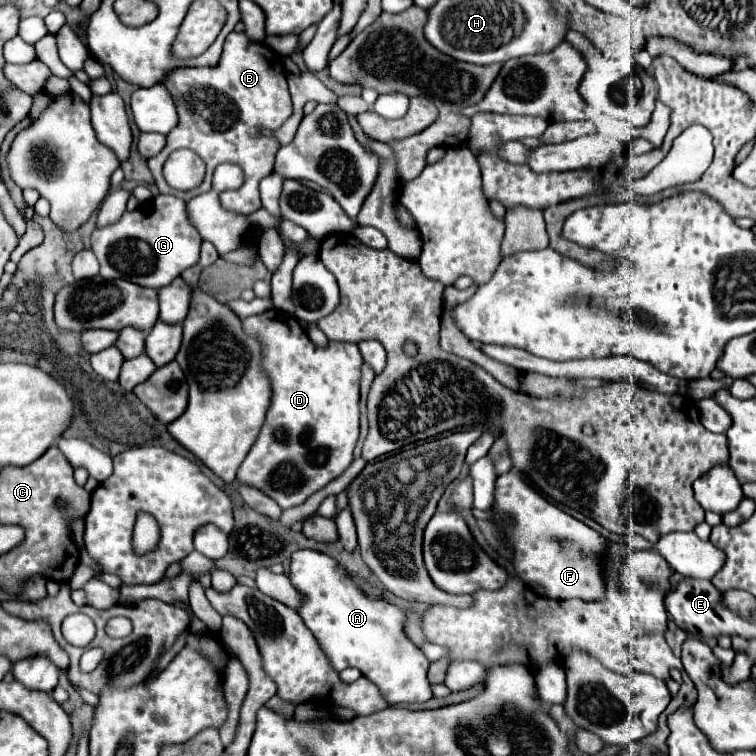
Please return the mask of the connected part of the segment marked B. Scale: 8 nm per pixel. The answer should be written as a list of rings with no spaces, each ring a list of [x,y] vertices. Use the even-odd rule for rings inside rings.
[[[230,32],[224,42],[224,52],[218,66],[212,68],[178,68],[168,72],[162,86],[170,92],[176,112],[178,126],[166,136],[166,146],[160,154],[148,158],[148,168],[156,180],[160,194],[172,194],[182,200],[190,200],[212,188],[212,172],[218,164],[230,162],[244,170],[244,184],[238,190],[220,192],[222,208],[230,208],[236,214],[252,214],[260,208],[258,182],[272,174],[274,156],[278,152],[278,142],[260,134],[262,128],[276,130],[292,114],[292,100],[286,82],[284,60],[260,42],[252,42],[246,32]],[[178,148],[194,150],[206,162],[206,178],[202,186],[180,192],[166,184],[162,178],[162,164]],[[220,158],[220,162],[218,162]]]

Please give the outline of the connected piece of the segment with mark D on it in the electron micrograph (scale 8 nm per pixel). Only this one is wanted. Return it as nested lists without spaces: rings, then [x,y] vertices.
[[[270,308],[264,314],[256,314],[244,320],[244,332],[260,340],[260,364],[262,372],[272,384],[272,404],[266,412],[264,428],[250,448],[248,456],[236,472],[236,484],[252,486],[286,510],[300,506],[310,494],[324,488],[330,480],[340,476],[352,462],[352,450],[360,432],[360,366],[362,356],[352,342],[328,342],[326,348],[316,346],[308,334],[302,330],[296,316]]]

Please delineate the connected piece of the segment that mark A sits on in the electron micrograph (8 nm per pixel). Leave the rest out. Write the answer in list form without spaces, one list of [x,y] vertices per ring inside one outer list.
[[[296,550],[292,554],[290,580],[304,594],[304,600],[302,600],[298,614],[302,616],[304,624],[312,630],[314,638],[320,644],[320,650],[326,654],[330,666],[336,672],[342,672],[344,668],[350,668],[350,666],[358,668],[362,672],[362,676],[366,676],[370,682],[374,682],[378,686],[380,694],[384,696],[384,700],[388,704],[426,702],[434,696],[430,682],[426,680],[426,670],[428,670],[430,662],[406,638],[406,634],[402,630],[402,622],[406,616],[404,610],[400,610],[398,606],[392,606],[384,600],[372,600],[366,594],[362,594],[356,588],[356,584],[350,580],[350,576],[346,574],[346,570],[334,558],[330,558],[322,552],[316,552],[316,550]]]

